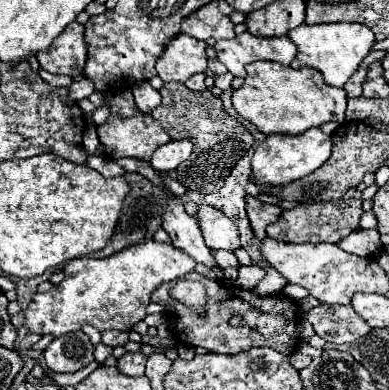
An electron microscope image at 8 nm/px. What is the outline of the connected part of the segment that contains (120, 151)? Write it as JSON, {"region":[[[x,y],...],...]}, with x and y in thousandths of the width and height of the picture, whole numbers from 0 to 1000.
{"region":[[[355,290],[339,305],[283,295],[278,315],[252,326],[252,351],[272,372],[272,397],[283,408],[344,403],[375,418],[401,377],[437,362],[416,321],[370,290]]]}

